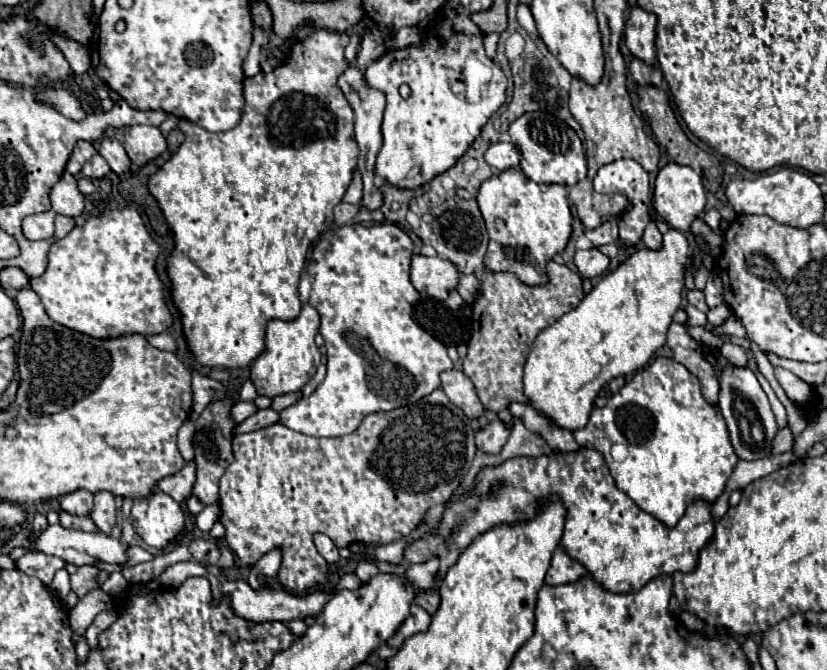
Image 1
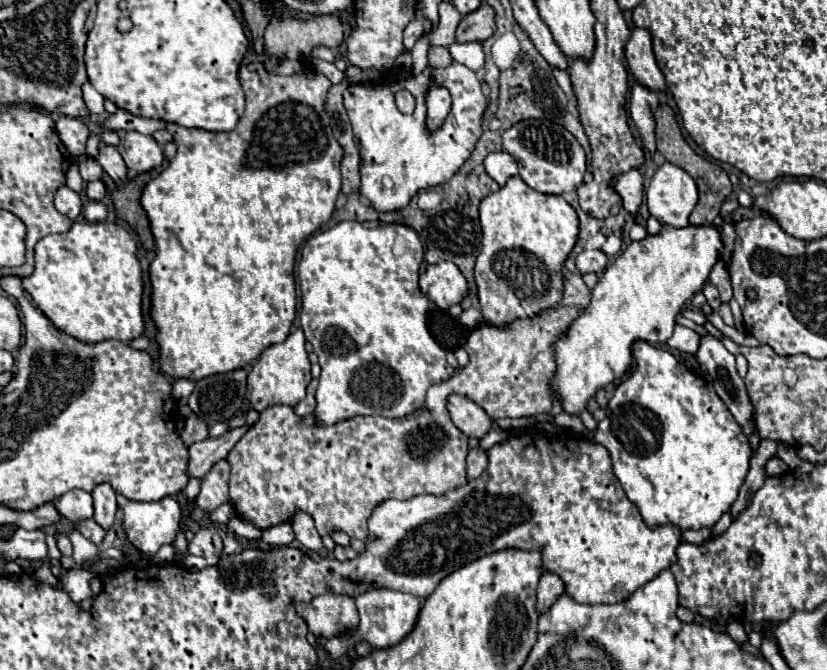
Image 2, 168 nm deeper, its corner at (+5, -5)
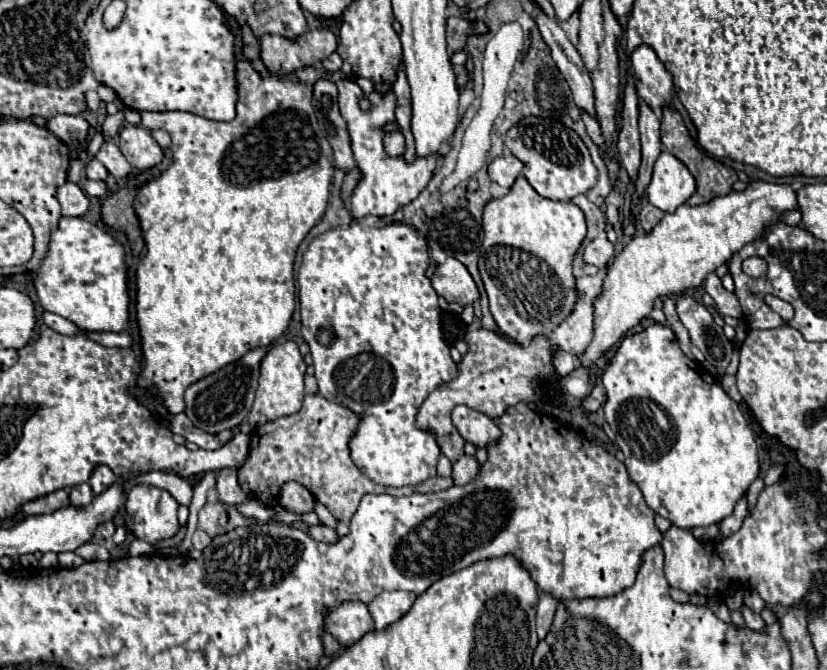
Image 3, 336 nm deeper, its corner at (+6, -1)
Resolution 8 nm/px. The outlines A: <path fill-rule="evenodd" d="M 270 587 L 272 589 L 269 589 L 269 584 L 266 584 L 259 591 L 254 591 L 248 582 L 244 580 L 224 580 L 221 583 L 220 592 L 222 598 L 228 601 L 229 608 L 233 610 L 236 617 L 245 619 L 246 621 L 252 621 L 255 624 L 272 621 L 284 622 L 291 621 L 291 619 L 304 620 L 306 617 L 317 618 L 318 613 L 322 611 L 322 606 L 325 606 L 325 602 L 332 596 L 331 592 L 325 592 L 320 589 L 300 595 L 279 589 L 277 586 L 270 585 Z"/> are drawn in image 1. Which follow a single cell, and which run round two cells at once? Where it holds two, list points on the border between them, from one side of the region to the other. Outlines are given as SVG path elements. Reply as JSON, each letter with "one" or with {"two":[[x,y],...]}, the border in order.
{"A":"one"}

